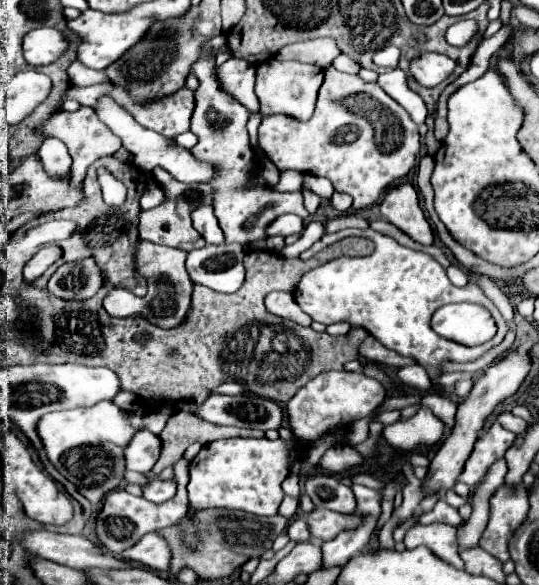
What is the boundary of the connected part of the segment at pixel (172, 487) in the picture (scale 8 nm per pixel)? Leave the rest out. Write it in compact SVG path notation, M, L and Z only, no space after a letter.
M153 479L151 483L147 483L143 487L143 497L151 503L163 503L163 501L169 501L177 491L177 483L175 479Z

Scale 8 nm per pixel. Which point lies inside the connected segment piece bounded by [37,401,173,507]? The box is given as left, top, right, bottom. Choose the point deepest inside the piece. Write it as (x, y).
(86, 445)

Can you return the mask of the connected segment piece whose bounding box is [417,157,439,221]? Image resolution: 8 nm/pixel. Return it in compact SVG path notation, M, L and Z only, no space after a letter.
M425 157L421 159L419 163L419 171L417 171L417 183L419 183L419 189L423 193L423 199L425 199L425 209L429 213L429 219L431 221L437 221L437 213L433 209L433 187L431 187L431 173L433 173L433 167L435 167L435 161L433 157Z

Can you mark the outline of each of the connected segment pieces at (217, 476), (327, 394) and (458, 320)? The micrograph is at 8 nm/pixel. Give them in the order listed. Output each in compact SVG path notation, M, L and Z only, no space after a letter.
M219 439L207 443L189 465L189 503L197 509L225 507L265 517L275 515L283 501L281 483L289 475L293 459L297 457L291 457L291 447L283 439Z
M323 371L315 379L311 379L297 395L287 403L287 415L289 415L289 427L293 429L295 437L313 443L321 435L325 435L331 427L337 425L349 425L357 419L369 417L377 405L381 405L385 399L385 389L381 383L377 383L371 377L365 377L363 373L349 373L349 371Z
M471 303L439 307L431 317L431 329L461 345L481 345L497 331L491 313L485 307Z

